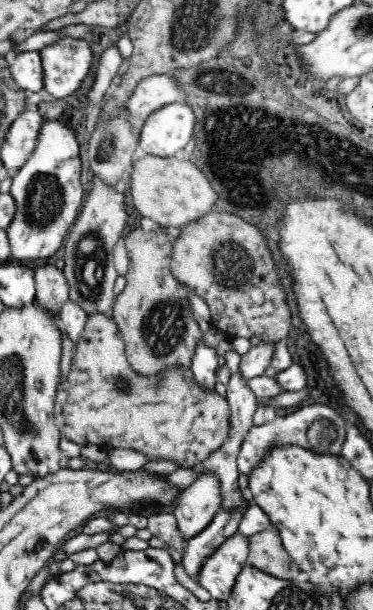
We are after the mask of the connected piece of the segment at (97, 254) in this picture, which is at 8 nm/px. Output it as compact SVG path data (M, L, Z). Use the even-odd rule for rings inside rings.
M94 178L94 190L89 193L80 217L76 219L72 230L64 241L63 273L68 286L69 300L75 303L86 315L110 313L112 303L117 296L114 292L116 279L119 277L112 263L112 250L120 239L120 233L126 225L124 194L104 186Z

